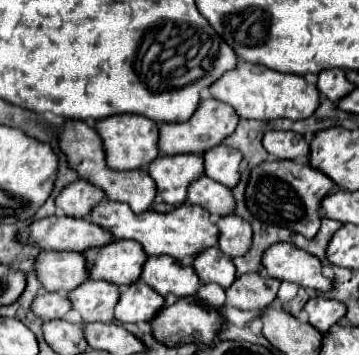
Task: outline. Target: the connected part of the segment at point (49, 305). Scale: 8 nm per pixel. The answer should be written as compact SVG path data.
M43 292L31 304L31 312L41 320L63 318L69 310L71 310L71 302L67 300L65 294L59 292Z

